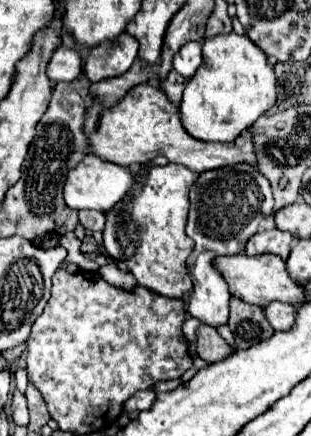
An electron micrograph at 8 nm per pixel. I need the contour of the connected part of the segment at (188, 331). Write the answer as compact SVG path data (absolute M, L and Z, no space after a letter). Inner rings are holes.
M189 316L189 318L185 320L185 324L183 324L183 332L185 332L185 336L189 338L189 350L191 350L191 356L193 356L193 358L197 358L195 332L197 332L197 328L199 328L199 326L203 326L203 324L199 324L199 320L195 320L193 316Z

